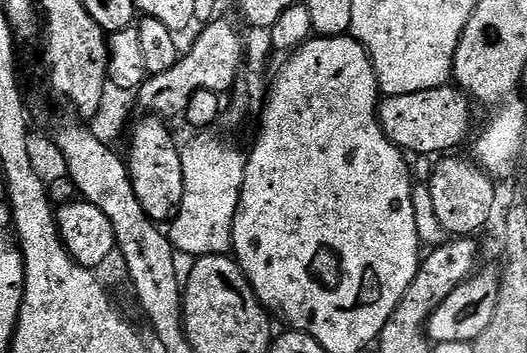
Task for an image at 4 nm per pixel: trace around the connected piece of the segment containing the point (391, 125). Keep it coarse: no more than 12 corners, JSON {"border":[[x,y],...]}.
{"border":[[448,83],[386,98],[379,124],[408,154],[472,136],[468,94]]}

